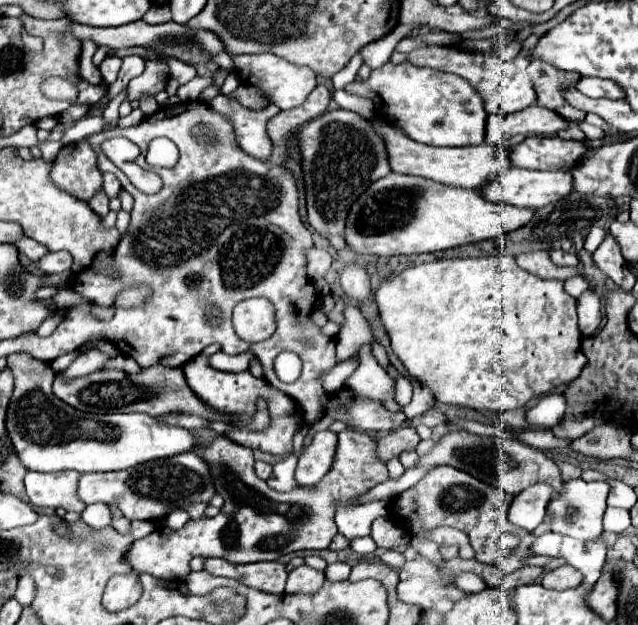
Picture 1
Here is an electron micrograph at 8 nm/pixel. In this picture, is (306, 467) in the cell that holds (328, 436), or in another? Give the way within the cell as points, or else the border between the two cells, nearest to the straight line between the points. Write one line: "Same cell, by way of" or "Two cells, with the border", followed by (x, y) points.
Same cell, by way of (314, 451)

